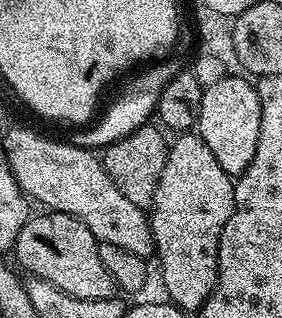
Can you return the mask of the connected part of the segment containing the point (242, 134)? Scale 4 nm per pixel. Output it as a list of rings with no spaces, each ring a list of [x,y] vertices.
[[[226,74],[215,86],[204,88],[203,102],[199,106],[196,135],[207,142],[211,154],[219,161],[219,166],[231,177],[239,177],[251,166],[251,158],[255,158],[255,146],[259,146],[259,122],[261,107],[259,94],[252,79],[244,75]]]

